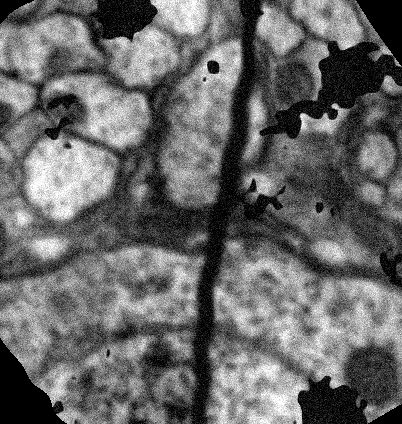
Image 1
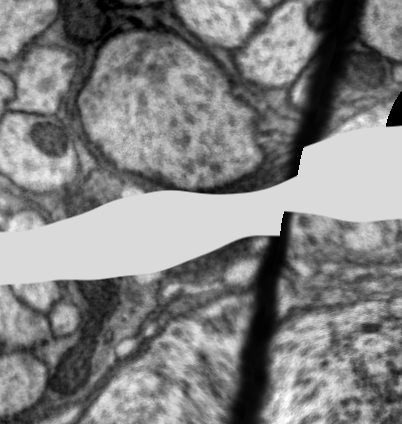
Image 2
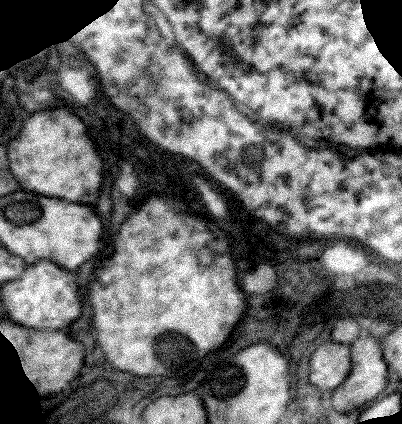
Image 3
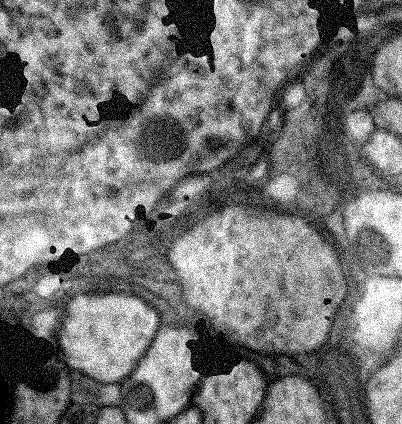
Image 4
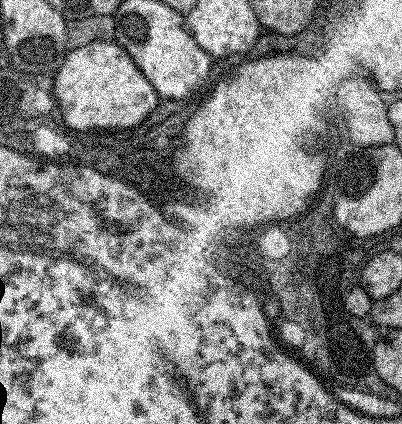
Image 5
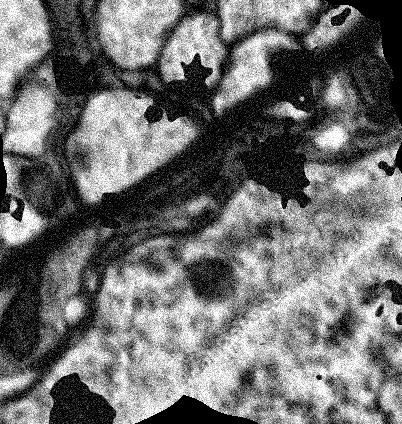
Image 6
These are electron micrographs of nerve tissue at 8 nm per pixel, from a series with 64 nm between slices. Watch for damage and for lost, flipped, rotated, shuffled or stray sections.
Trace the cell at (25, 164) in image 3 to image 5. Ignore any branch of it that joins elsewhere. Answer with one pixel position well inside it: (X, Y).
(99, 88)

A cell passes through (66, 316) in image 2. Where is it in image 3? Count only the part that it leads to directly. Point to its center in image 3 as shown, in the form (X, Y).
(347, 330)

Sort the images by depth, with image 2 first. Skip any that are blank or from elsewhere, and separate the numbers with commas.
2, 4, 6, 5, 1, 3

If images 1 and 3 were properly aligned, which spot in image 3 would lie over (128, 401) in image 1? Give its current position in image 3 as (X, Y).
(233, 7)

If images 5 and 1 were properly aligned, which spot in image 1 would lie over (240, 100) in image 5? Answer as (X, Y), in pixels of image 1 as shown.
(192, 112)

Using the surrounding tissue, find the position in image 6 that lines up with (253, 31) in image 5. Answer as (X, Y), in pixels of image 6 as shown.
(164, 70)

